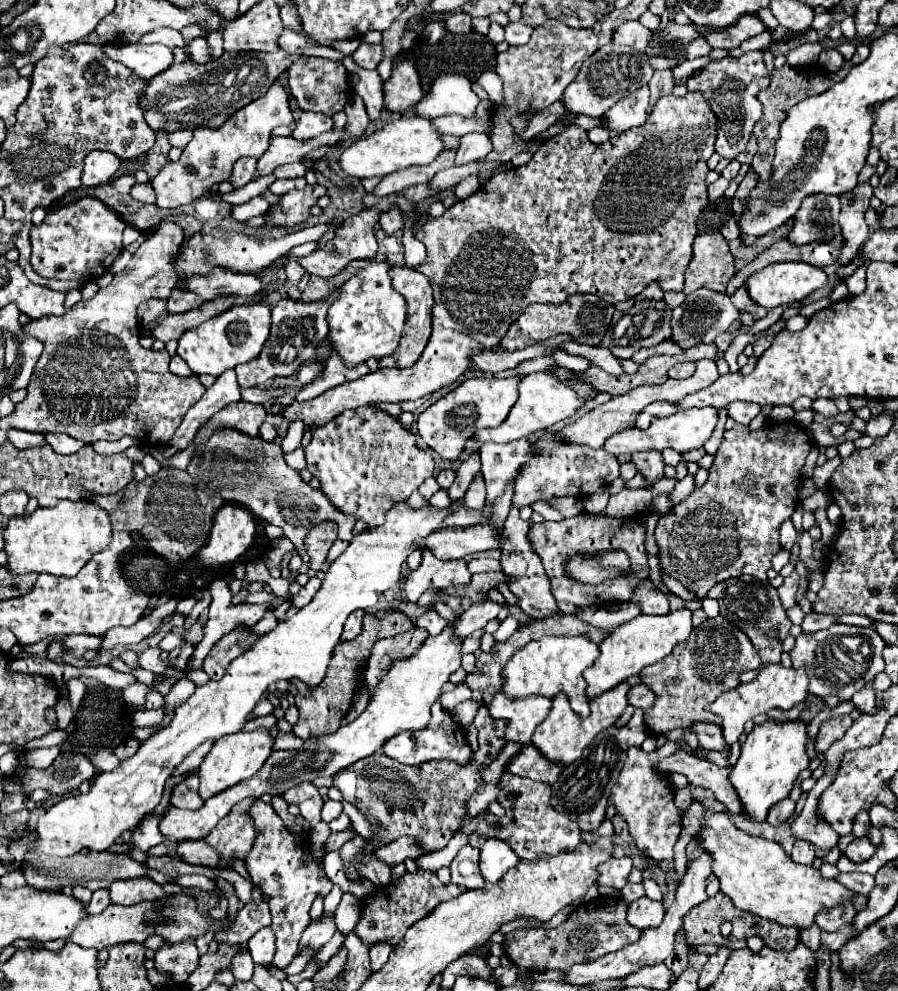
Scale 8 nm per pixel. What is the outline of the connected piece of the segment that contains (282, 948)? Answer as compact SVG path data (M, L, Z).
M257 800L251 806L251 816L255 820L255 830L259 836L255 838L255 848L251 850L251 856L245 860L245 868L253 880L255 886L263 890L263 894L269 896L269 908L271 908L271 930L275 932L277 938L277 952L273 958L273 966L283 970L291 964L299 950L299 940L307 924L311 922L309 910L317 894L327 896L331 892L331 882L325 878L321 866L315 862L309 846L307 846L307 836L293 834L285 828L283 820L275 814L275 810Z

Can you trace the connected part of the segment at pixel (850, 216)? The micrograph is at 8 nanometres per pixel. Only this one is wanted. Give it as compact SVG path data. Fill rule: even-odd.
M859 184L855 190L841 196L841 232L847 240L843 252L839 256L839 264L849 264L859 258L865 240L869 238L869 226L865 224L865 212L869 208L869 198L873 196L873 188L869 184Z

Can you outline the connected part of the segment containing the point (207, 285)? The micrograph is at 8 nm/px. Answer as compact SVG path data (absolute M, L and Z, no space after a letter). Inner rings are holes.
M213 268L207 276L193 274L183 280L187 290L199 294L203 300L213 300L219 294L225 296L253 296L257 294L263 284L253 274L239 274L229 272L225 268Z

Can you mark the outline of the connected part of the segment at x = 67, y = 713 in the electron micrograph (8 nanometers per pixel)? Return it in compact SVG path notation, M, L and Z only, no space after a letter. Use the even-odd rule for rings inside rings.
M67 700L57 702L57 722L60 729L65 729L74 719L71 704Z

